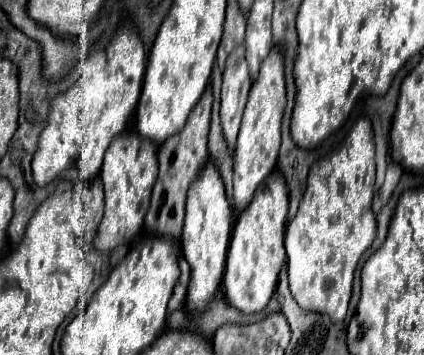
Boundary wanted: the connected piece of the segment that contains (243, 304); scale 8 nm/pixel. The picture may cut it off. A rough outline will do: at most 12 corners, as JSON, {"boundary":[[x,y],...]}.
{"boundary":[[279,172],[239,214],[225,300],[261,312],[287,260],[289,204]]}

